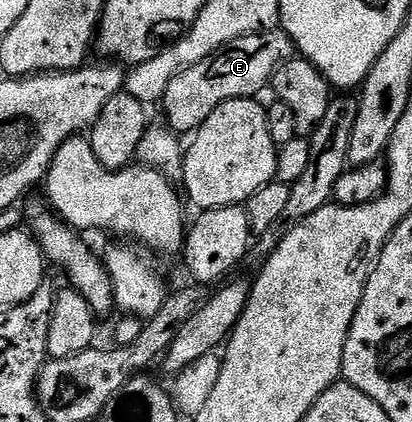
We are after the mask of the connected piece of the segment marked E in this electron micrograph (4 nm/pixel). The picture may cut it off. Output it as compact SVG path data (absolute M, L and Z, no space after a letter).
M284 30L252 32L243 38L235 38L231 42L227 42L215 54L203 58L203 62L199 62L190 68L184 68L175 78L171 78L171 86L167 86L163 101L163 109L165 108L164 123L177 134L183 134L183 132L196 133L197 129L203 126L203 122L207 122L207 118L211 118L213 111L223 102L260 97L262 95L260 92L264 88L270 87L277 69L286 60L294 59L294 56L293 41L290 40Z

